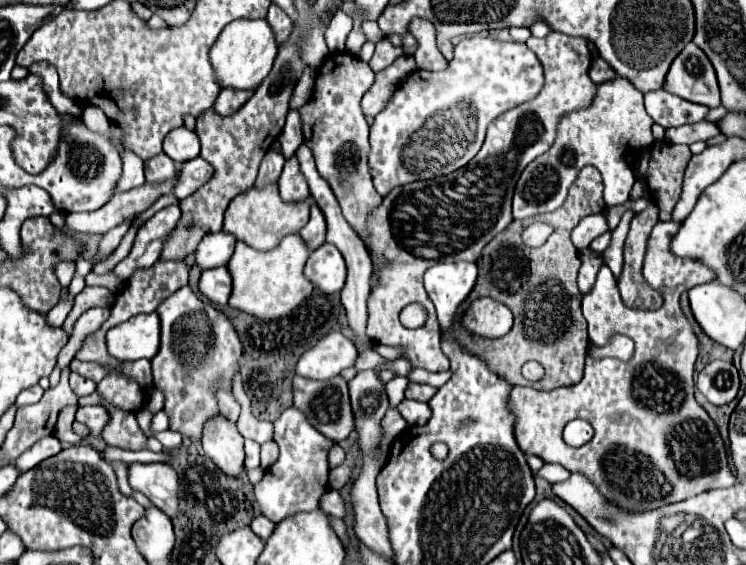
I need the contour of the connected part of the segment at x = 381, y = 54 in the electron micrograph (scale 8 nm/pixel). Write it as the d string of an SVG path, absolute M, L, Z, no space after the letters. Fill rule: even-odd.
M384 38L382 42L376 44L376 52L374 52L372 60L370 60L370 68L372 68L374 72L380 72L380 70L388 68L394 60L398 60L402 54L404 54L404 50L402 50L400 46L392 46L392 44Z

